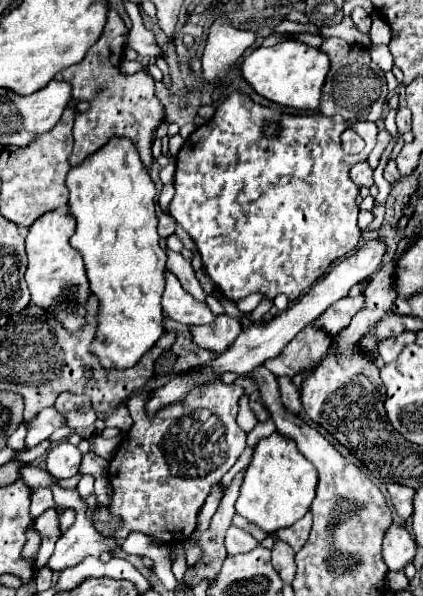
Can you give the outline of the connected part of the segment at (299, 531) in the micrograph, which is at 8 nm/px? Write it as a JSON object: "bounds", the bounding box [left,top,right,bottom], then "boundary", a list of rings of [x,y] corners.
{"bounds":[276,511,312,553],"boundary":[[[310,511],[298,521],[294,523],[294,527],[288,527],[288,529],[282,529],[276,533],[276,537],[284,543],[288,543],[296,553],[302,549],[302,545],[306,543],[308,539],[308,533],[310,533],[310,527],[312,527],[312,515]]]}

